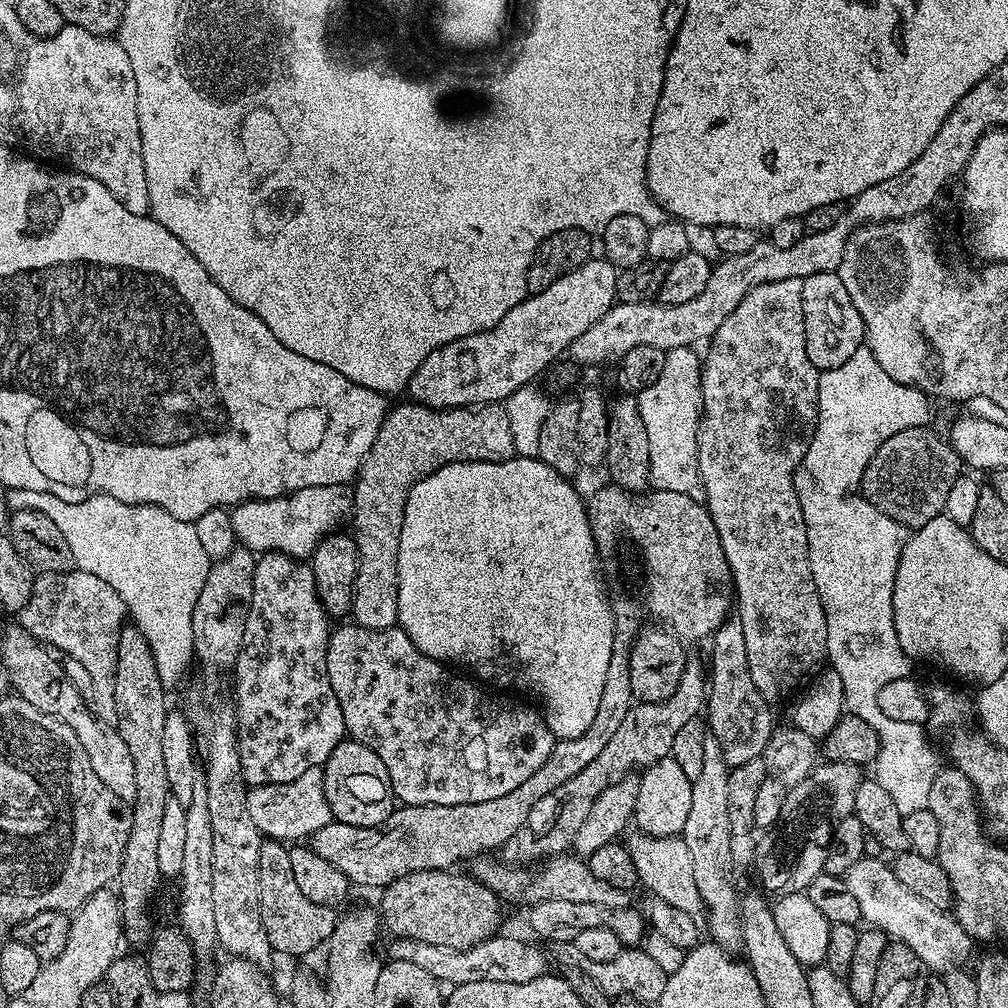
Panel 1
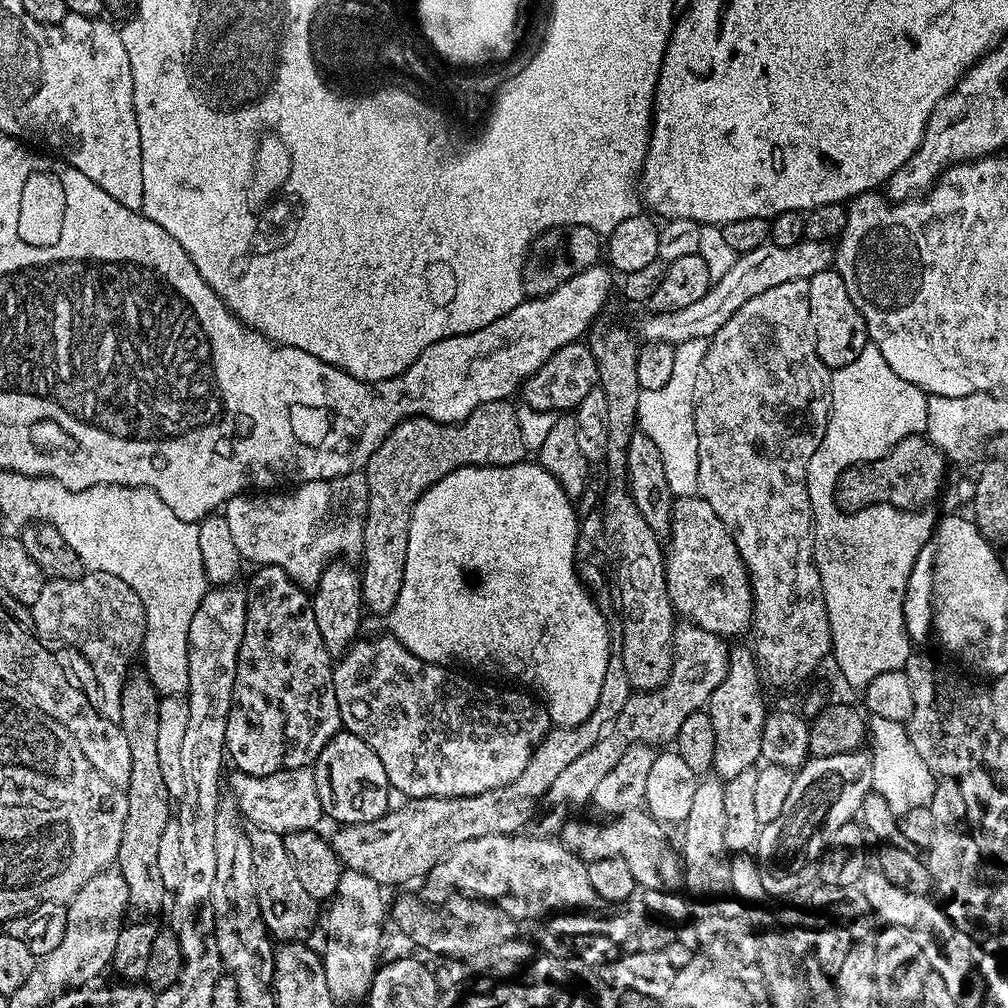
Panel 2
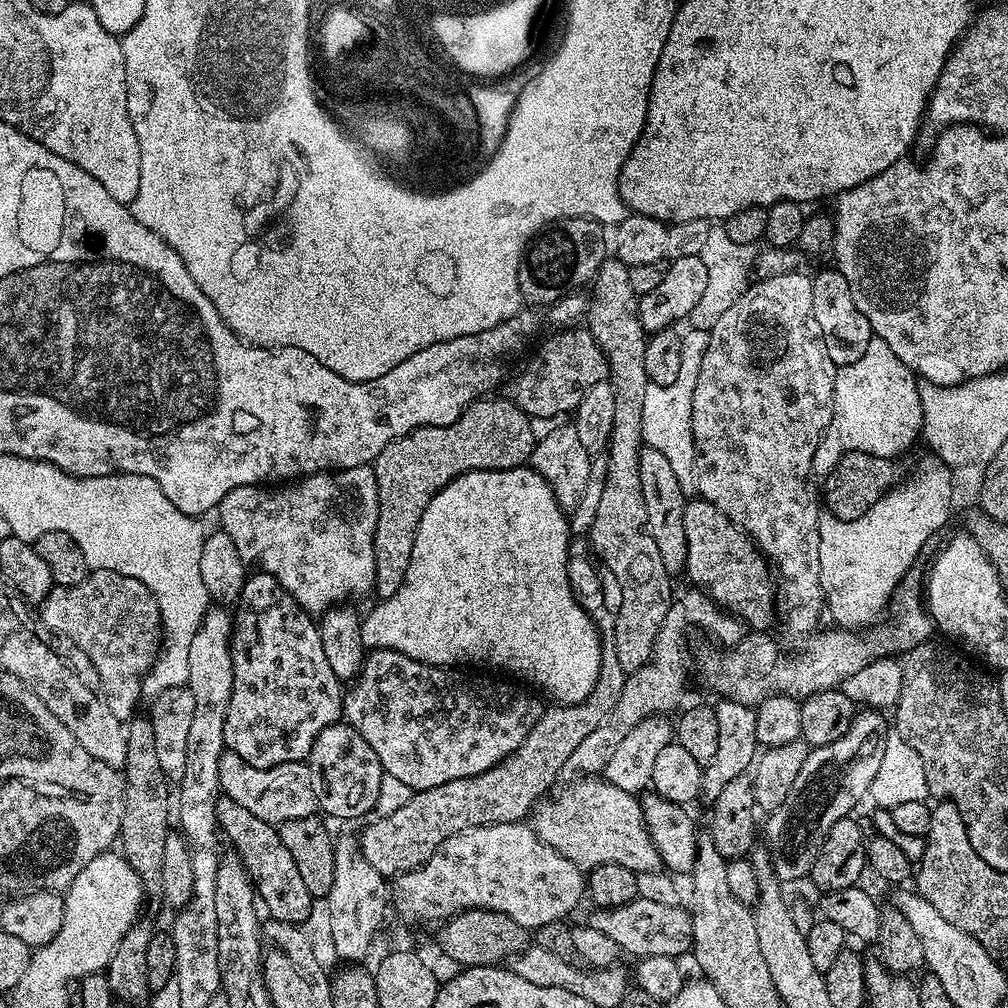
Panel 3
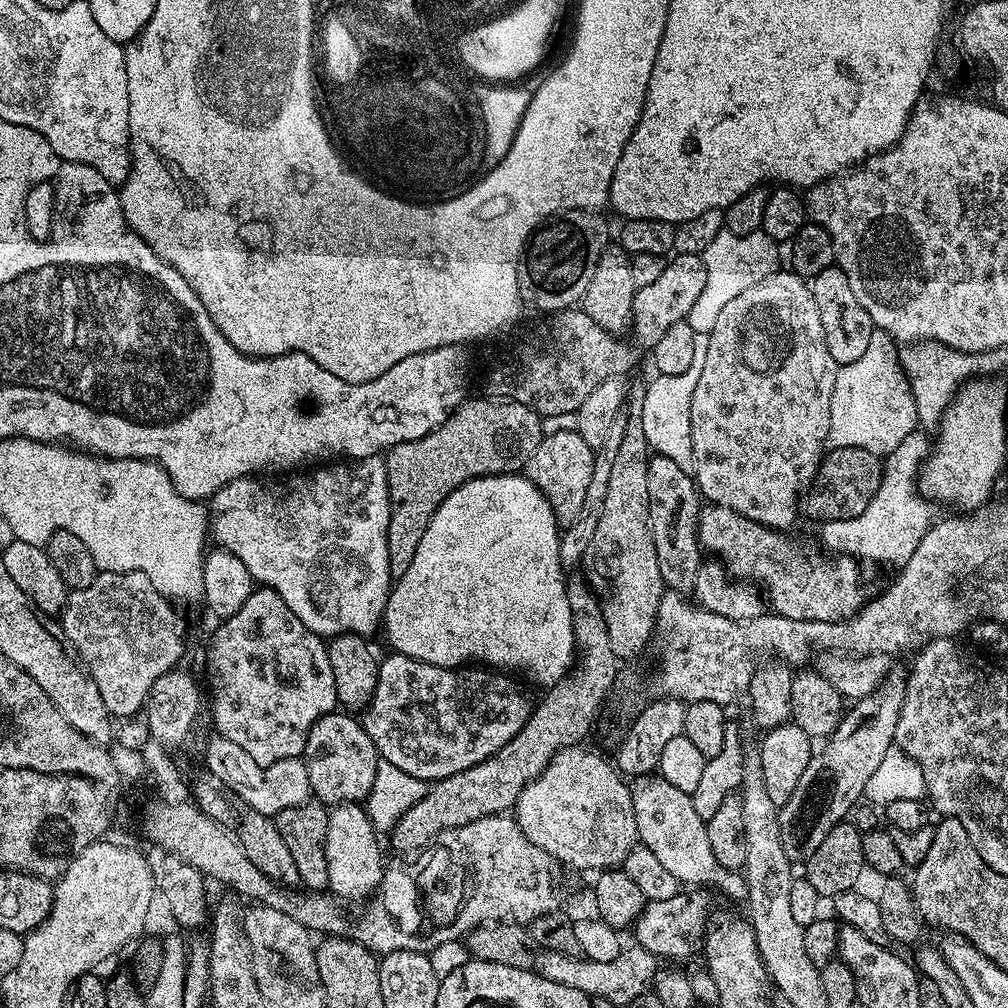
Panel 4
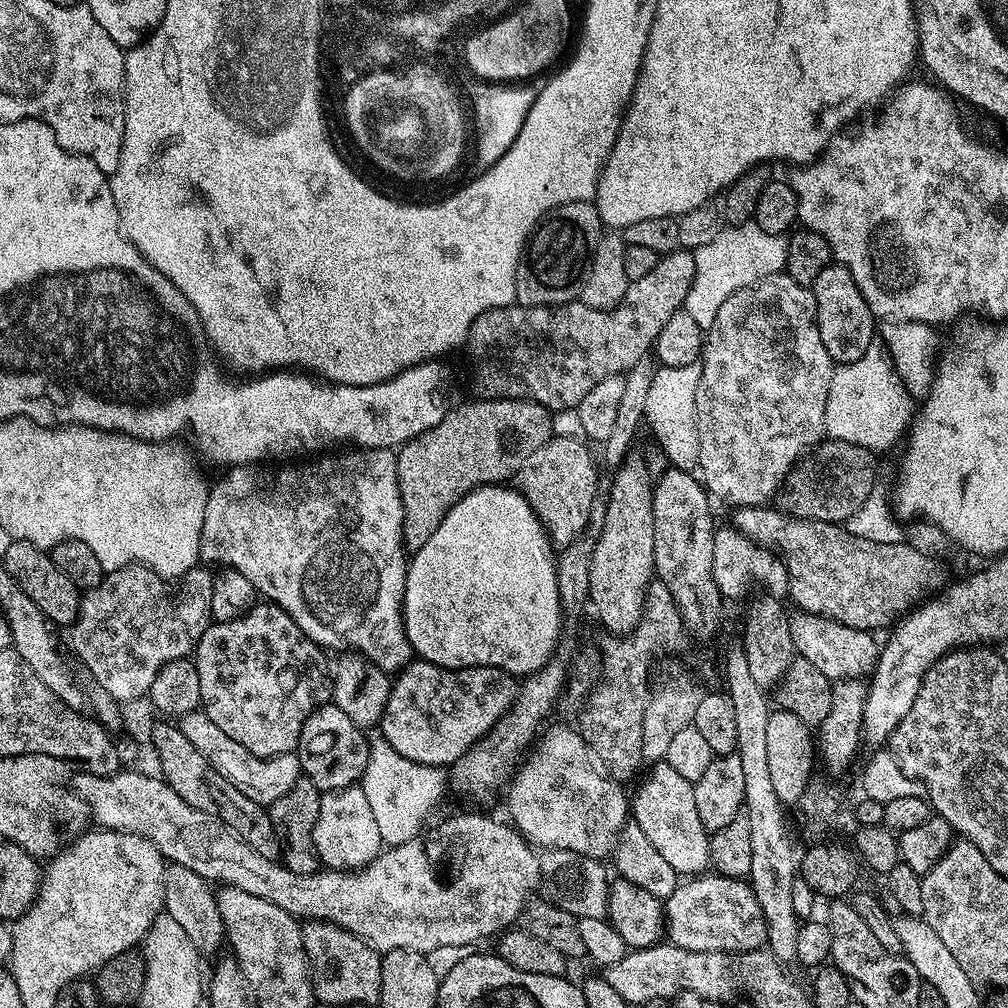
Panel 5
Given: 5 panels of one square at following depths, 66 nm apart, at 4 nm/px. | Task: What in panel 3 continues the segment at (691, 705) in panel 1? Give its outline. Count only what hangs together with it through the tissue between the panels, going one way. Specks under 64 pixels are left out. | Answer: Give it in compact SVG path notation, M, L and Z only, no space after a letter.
M695 586L689 587L689 589L683 594L681 600L679 597L678 602L673 603L672 607L668 609L666 618L662 622L662 630L658 630L658 638L654 642L651 660L643 664L637 672L625 675L622 694L618 697L614 710L610 710L610 714L606 714L606 718L602 718L598 730L593 730L581 742L578 750L574 750L574 754L570 754L570 758L566 758L565 773L603 773L606 762L610 762L610 754L614 754L614 750L618 750L618 742L622 742L622 738L626 738L626 734L634 726L638 726L638 722L642 722L647 716L672 714L672 711L675 713L685 703L683 700L690 656L684 644L684 632L690 626L701 626L704 630L710 630L725 649L736 647L745 636L745 625L739 619L729 618L719 605L713 603L707 592Z

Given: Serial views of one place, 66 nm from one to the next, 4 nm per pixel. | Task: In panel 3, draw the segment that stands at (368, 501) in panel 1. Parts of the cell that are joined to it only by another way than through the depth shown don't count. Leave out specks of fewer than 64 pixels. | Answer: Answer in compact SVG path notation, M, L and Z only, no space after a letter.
M481 398L474 401L450 426L415 428L402 438L394 438L394 442L385 446L371 465L378 482L378 526L374 530L374 592L380 600L388 600L398 594L398 586L402 586L406 566L410 566L418 522L422 522L422 514L426 506L430 506L434 494L438 494L451 480L456 480L467 472L519 468L529 463L532 445L537 441L532 432L532 420L511 399L492 399Z

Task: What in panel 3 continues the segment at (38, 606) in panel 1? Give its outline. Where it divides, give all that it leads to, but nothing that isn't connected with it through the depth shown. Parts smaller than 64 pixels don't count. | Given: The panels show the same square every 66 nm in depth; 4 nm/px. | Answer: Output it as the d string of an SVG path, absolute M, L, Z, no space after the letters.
M92 570L86 579L74 586L52 587L43 604L39 605L38 615L49 630L74 641L86 658L90 658L94 670L98 670L100 688L110 710L114 710L114 718L121 722L131 720L137 711L136 703L142 700L142 677L152 669L162 639L160 611L150 590L146 590L146 586L133 576L123 576L110 570Z

